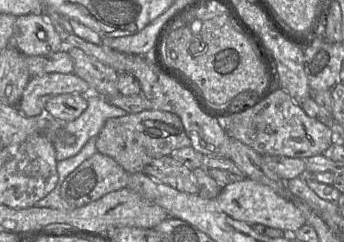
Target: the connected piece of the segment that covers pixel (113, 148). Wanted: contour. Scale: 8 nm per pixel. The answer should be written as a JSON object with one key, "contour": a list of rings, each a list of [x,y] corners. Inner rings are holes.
{"contour":[[[146,109],[122,117],[110,118],[96,140],[97,151],[113,158],[130,174],[143,172],[153,160],[190,145],[190,139],[180,118],[174,113],[158,109]]]}

